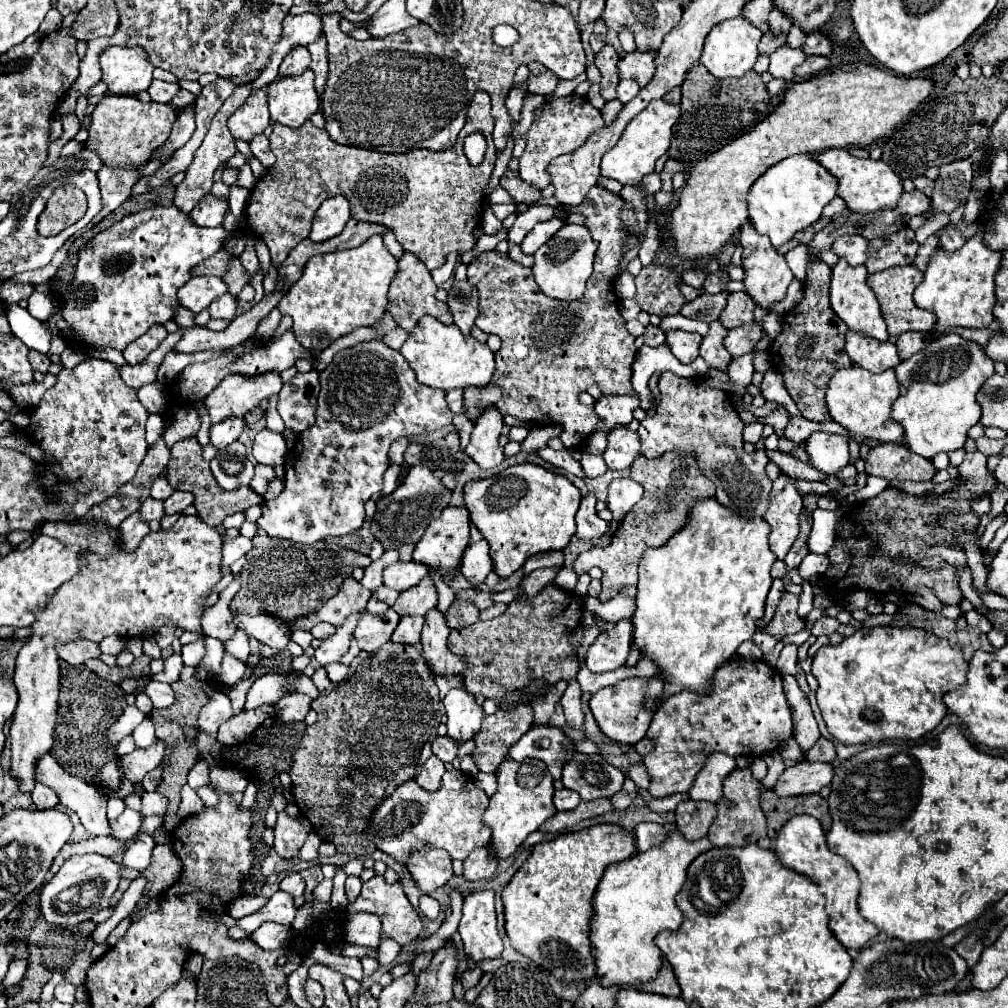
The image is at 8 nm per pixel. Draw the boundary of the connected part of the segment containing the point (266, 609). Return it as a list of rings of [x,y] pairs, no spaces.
[[[364,523],[364,527],[352,533],[348,545],[344,545],[342,541],[344,537],[338,539],[342,547],[328,541],[318,541],[316,545],[306,547],[302,543],[276,539],[276,537],[266,535],[264,531],[258,531],[256,537],[252,539],[254,549],[246,555],[250,561],[246,561],[240,573],[242,587],[232,599],[230,609],[246,613],[246,615],[262,615],[262,613],[274,615],[284,621],[294,621],[306,613],[316,613],[330,597],[338,593],[344,577],[350,577],[356,567],[368,567],[372,563],[370,557],[366,557],[370,551],[364,549],[364,541],[366,545],[372,545],[374,541],[374,535],[368,523]]]

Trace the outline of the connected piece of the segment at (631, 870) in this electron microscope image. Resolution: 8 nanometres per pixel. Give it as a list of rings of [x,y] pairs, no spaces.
[[[666,831],[664,841],[644,853],[634,853],[630,859],[610,865],[594,895],[594,919],[590,941],[596,949],[596,967],[602,985],[628,985],[650,981],[662,965],[662,951],[654,937],[660,931],[676,929],[682,923],[682,911],[674,899],[684,885],[688,863],[712,847],[710,839],[688,841],[680,831]]]

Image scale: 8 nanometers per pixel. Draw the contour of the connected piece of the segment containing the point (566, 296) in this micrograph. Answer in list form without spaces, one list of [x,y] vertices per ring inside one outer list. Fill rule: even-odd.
[[[564,223],[564,227],[548,241],[544,243],[536,253],[534,253],[534,277],[540,289],[554,299],[562,301],[572,301],[572,299],[582,299],[586,281],[592,275],[592,265],[594,265],[594,255],[598,251],[598,245],[592,241],[590,229],[584,225],[572,225]]]

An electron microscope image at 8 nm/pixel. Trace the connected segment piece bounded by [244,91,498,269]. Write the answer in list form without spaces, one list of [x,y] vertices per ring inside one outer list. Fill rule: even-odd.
[[[476,91],[474,99],[470,103],[470,109],[466,113],[466,125],[462,127],[456,145],[450,147],[448,151],[442,151],[442,153],[428,151],[428,149],[416,149],[416,151],[410,151],[404,155],[380,153],[380,151],[370,151],[370,149],[356,149],[356,147],[338,145],[328,137],[328,133],[324,129],[318,129],[312,121],[306,121],[298,129],[290,129],[286,125],[274,125],[272,135],[270,135],[270,149],[276,155],[276,163],[270,169],[266,169],[266,173],[252,187],[250,201],[248,201],[248,221],[244,223],[244,227],[248,227],[248,231],[252,235],[266,241],[270,255],[272,255],[272,263],[278,267],[288,257],[288,253],[302,239],[308,237],[312,217],[314,217],[316,209],[320,207],[320,203],[328,197],[342,193],[344,197],[348,197],[348,201],[352,205],[354,219],[390,227],[394,231],[398,243],[406,251],[414,253],[420,261],[424,261],[424,265],[428,269],[438,269],[446,263],[446,257],[450,253],[464,255],[464,253],[472,251],[478,243],[474,231],[482,223],[484,201],[486,201],[484,191],[490,183],[490,175],[494,171],[494,163],[498,157],[496,145],[492,141],[494,119],[490,115],[490,109],[492,109],[490,95],[486,91]],[[474,131],[482,131],[488,141],[486,157],[478,167],[468,163],[464,149],[462,149],[464,137]]]

